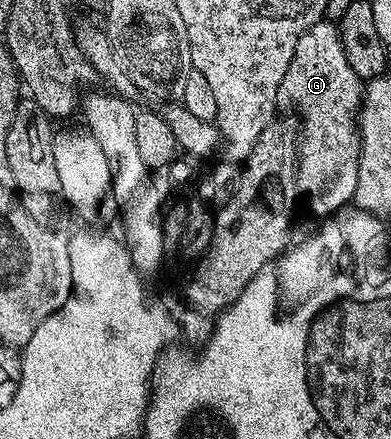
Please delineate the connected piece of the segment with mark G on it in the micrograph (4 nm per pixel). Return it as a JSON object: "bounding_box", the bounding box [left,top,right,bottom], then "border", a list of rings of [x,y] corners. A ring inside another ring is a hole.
{"bounding_box":[278,20,363,216],"border":[[[323,20],[308,28],[308,32],[304,32],[296,44],[296,52],[292,52],[288,72],[284,72],[284,80],[278,89],[278,104],[282,108],[291,106],[296,113],[302,114],[296,177],[301,197],[306,197],[314,214],[329,216],[353,203],[356,180],[360,176],[362,135],[358,133],[358,115],[362,109],[363,93],[363,79],[352,72],[352,64],[348,64],[348,56],[344,56],[337,25],[333,21]]]}

